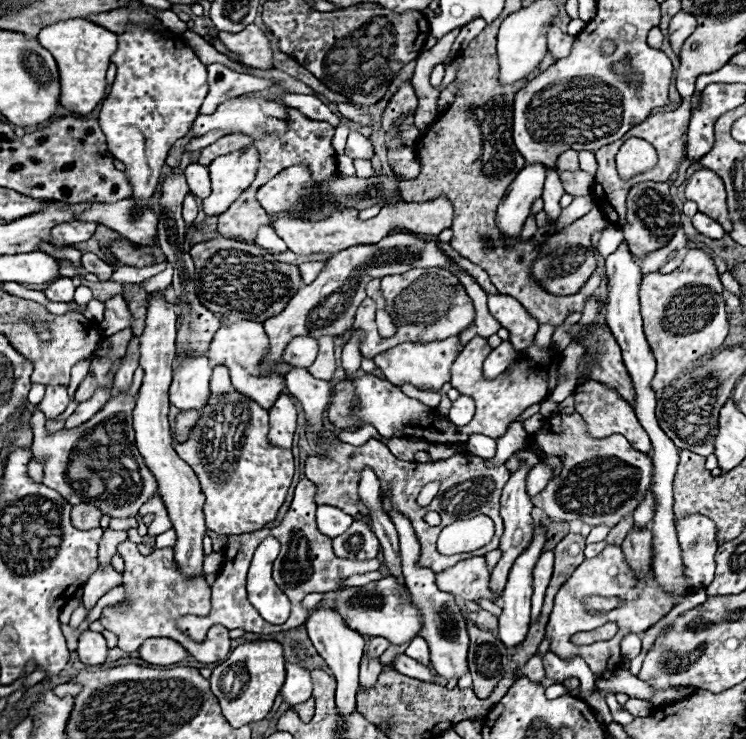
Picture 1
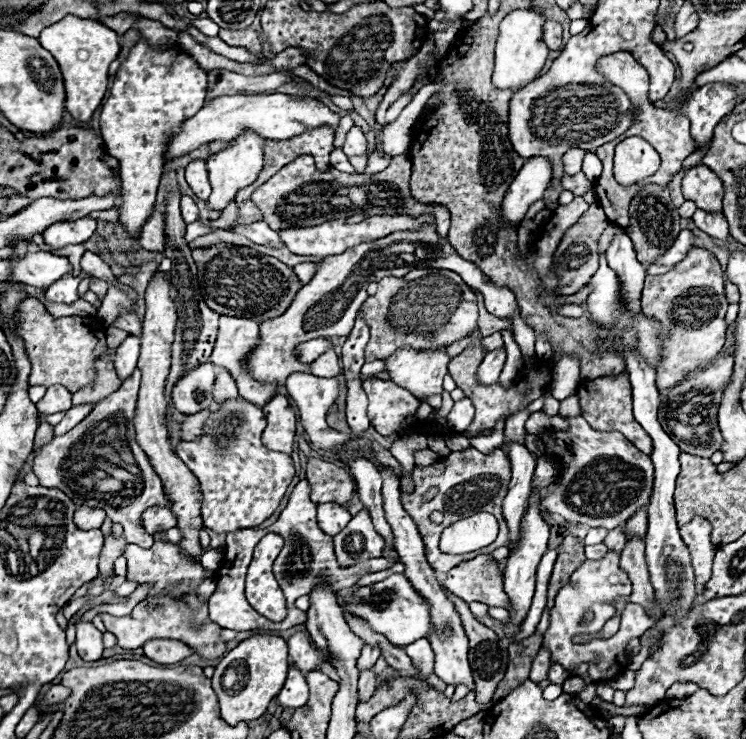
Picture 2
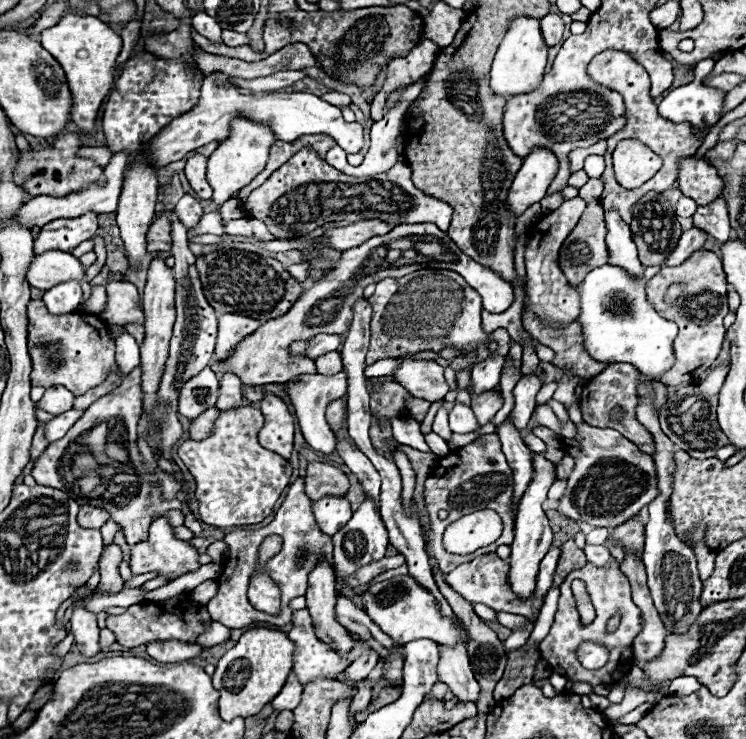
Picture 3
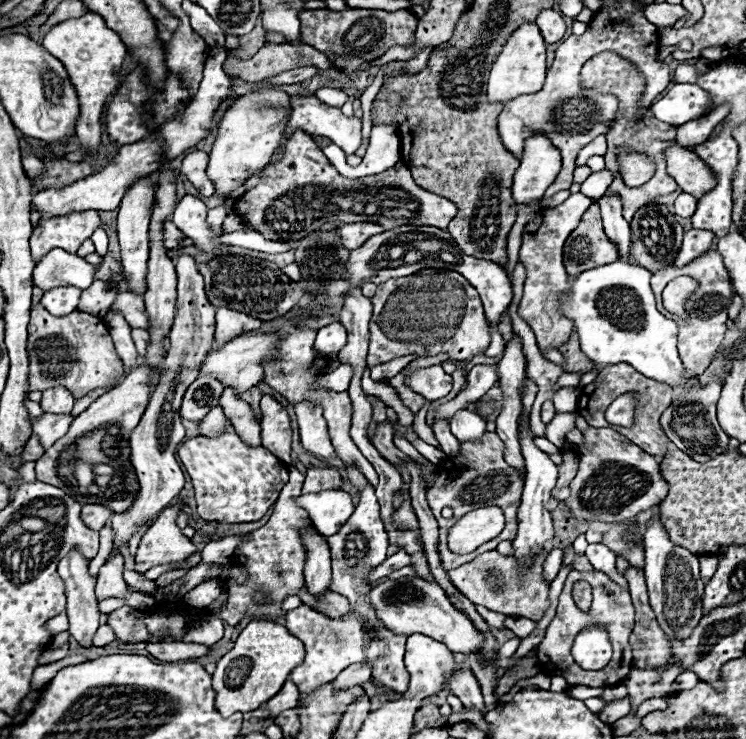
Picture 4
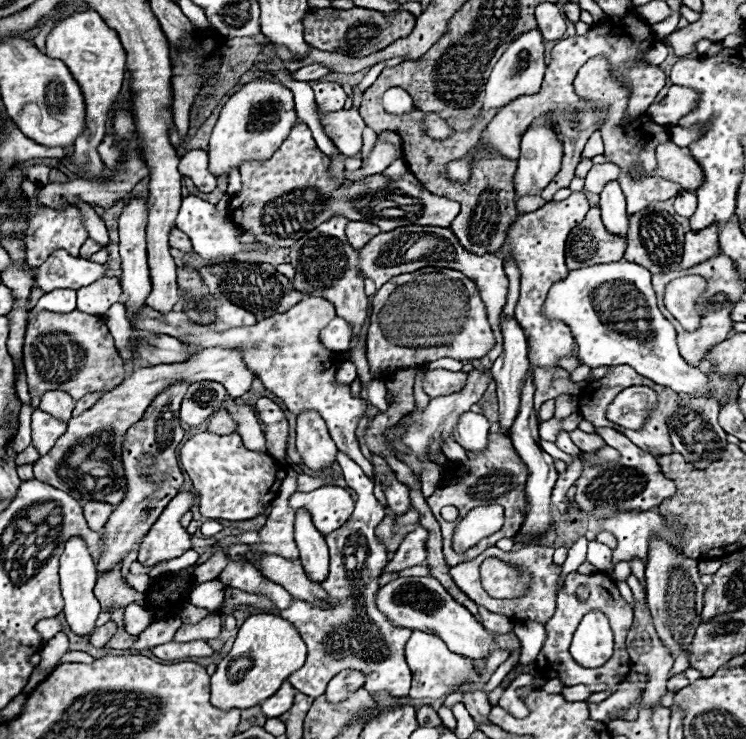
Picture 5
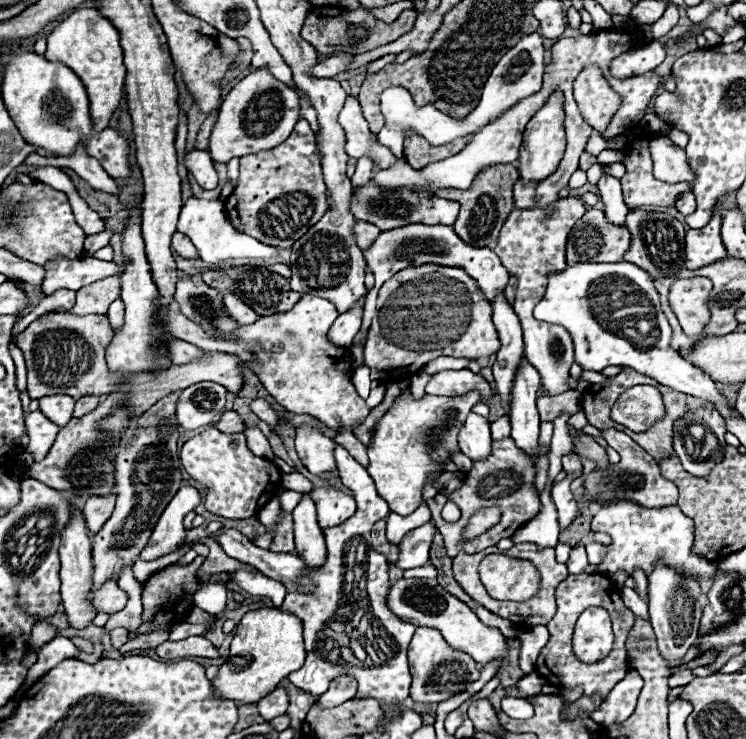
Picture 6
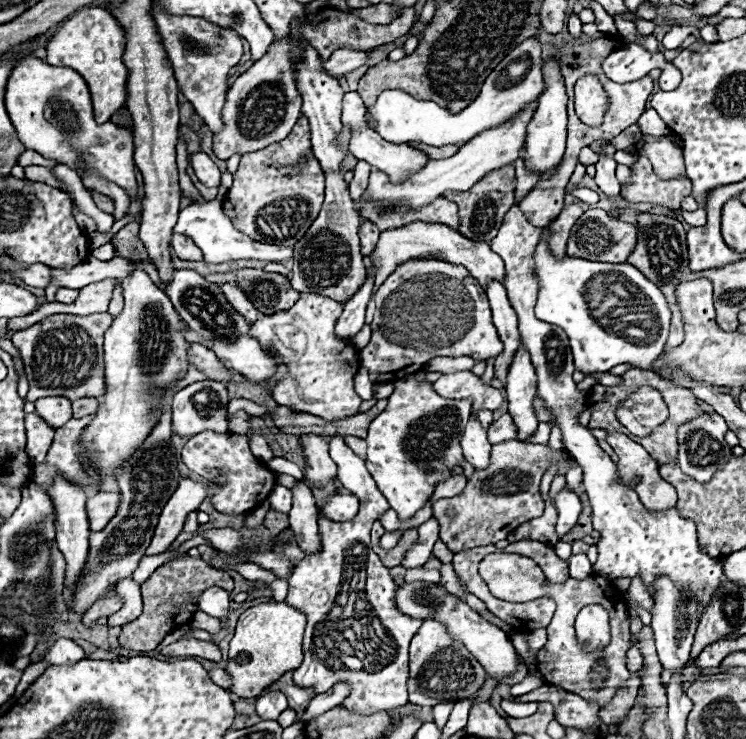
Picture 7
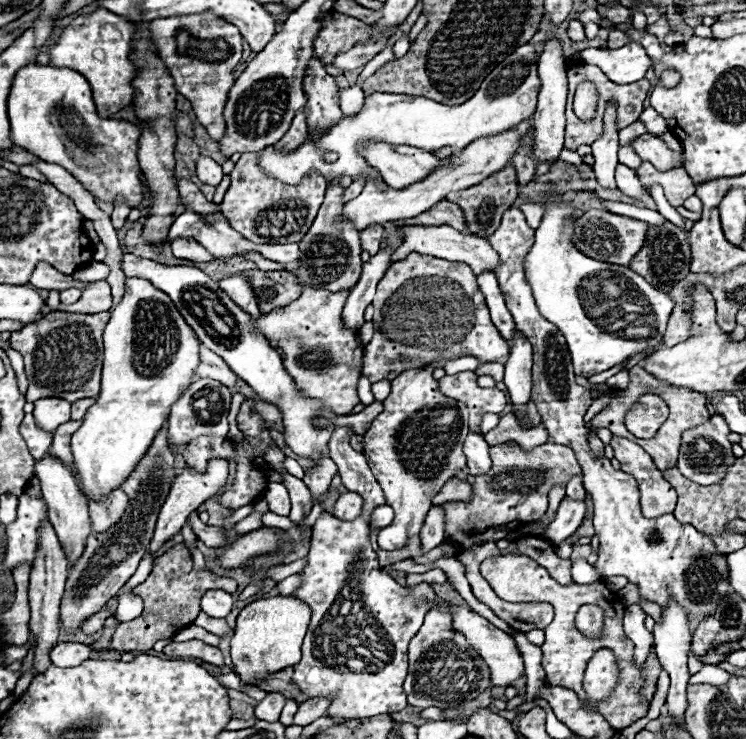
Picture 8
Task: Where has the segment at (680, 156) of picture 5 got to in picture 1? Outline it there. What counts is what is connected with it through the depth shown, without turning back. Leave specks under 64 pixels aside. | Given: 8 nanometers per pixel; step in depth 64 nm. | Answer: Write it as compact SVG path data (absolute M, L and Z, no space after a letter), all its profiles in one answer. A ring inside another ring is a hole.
M696 170L686 180L686 198L698 204L698 210L716 218L724 230L730 232L730 218L726 210L726 190L722 180L712 170Z

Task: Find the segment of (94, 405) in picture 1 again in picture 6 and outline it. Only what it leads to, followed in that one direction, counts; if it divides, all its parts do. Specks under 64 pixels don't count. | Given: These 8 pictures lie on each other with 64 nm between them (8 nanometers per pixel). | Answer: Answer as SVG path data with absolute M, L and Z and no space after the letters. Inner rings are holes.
M36 410L26 416L26 430L28 430L28 438L30 438L26 450L34 456L34 462L44 460L44 456L48 454L60 428L56 424L48 422L48 418L44 418L44 414L40 414L40 410Z

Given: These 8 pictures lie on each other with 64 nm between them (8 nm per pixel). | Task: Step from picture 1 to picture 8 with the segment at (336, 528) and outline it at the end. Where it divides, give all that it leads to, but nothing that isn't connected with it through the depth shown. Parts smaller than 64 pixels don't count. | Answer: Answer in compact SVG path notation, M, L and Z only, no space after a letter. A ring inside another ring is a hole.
M270 482L268 484L268 490L264 492L264 498L270 506L270 510L274 514L280 514L280 516L286 516L290 512L290 498L288 498L288 490L282 486L282 484L276 484L276 482ZM346 492L338 498L334 506L334 516L340 520L356 520L362 514L364 500L356 492Z

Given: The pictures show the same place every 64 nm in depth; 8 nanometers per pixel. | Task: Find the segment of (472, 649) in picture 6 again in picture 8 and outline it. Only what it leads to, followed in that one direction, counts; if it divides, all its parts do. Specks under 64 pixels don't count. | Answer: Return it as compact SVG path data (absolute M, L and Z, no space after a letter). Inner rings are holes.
M452 606L452 616L454 616L454 630L462 632L468 638L468 642L478 650L478 654L488 662L494 686L512 686L512 682L516 682L518 678L522 678L526 674L524 658L510 634L496 628L486 618L468 610L466 606Z

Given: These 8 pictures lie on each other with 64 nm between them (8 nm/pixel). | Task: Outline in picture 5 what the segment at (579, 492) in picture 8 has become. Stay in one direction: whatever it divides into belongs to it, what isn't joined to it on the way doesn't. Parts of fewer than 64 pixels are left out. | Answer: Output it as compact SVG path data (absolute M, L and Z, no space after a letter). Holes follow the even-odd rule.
M539 439L539 445L541 448L550 454L553 458L564 460L566 464L570 464L572 460L574 460L574 456L568 456L568 454L564 454L562 450L559 450L555 443L546 442L545 440Z

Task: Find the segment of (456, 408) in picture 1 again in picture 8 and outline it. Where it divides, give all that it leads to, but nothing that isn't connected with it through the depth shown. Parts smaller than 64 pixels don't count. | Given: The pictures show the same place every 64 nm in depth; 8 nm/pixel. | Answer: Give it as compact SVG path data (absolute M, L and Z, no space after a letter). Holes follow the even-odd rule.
M468 434L466 442L464 442L464 454L468 458L468 474L472 476L482 476L490 470L492 460L488 456L488 444L484 440L484 436L480 434Z

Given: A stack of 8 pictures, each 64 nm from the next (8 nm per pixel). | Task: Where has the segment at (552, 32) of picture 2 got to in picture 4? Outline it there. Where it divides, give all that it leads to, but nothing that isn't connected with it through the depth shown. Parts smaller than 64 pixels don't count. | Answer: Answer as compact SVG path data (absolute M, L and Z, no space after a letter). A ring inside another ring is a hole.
M554 8L540 10L540 14L536 18L536 24L538 24L546 44L554 44L554 42L562 40L564 32L566 32L566 24L562 20L562 14L558 10L554 10Z

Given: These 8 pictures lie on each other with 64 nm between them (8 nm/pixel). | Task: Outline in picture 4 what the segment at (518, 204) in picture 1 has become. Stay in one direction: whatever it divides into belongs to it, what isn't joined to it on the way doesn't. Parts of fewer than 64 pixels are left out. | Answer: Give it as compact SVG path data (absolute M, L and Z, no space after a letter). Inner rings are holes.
M532 134L524 144L520 168L514 174L512 194L516 204L542 198L546 188L556 180L558 172L560 150L544 134Z

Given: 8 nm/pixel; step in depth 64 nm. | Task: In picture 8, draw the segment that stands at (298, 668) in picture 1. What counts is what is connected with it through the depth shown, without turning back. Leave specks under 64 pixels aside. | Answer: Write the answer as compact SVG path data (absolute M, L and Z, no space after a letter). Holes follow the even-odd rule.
M270 692L264 700L258 702L254 714L258 720L266 720L266 722L276 722L280 718L284 706L284 696L280 692Z

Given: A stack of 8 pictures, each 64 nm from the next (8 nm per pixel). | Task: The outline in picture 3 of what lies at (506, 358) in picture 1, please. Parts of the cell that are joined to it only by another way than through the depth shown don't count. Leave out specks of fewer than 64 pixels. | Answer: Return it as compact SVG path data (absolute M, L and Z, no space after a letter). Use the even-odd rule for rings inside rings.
M492 356L472 368L472 394L482 394L484 390L492 390L500 382L500 372L504 366L502 356Z

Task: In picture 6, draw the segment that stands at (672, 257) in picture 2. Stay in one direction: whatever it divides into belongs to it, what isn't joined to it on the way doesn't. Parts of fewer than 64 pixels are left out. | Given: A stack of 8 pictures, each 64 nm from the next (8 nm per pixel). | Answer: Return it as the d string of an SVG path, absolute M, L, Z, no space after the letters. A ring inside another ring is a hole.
M718 202L714 206L708 226L686 232L686 268L688 270L698 270L702 266L730 258L720 238L722 208L724 208L724 202Z

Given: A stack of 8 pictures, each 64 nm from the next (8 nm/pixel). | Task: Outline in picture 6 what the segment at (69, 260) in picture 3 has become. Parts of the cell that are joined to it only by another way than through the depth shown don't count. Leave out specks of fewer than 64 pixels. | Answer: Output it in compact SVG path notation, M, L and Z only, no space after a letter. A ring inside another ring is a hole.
M58 258L58 262L44 264L44 294L50 296L60 288L78 290L92 282L104 280L108 276L120 276L122 270L116 262L100 262L96 258L82 258L80 262L68 262L66 258Z

